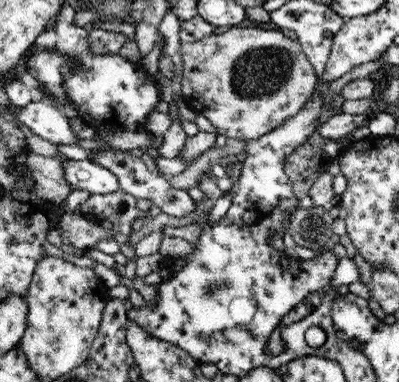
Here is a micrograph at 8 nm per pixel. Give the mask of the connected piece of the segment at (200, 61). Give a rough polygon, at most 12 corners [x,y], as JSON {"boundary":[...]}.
{"boundary":[[227,28],[182,44],[182,98],[257,141],[311,98],[298,40]]}

